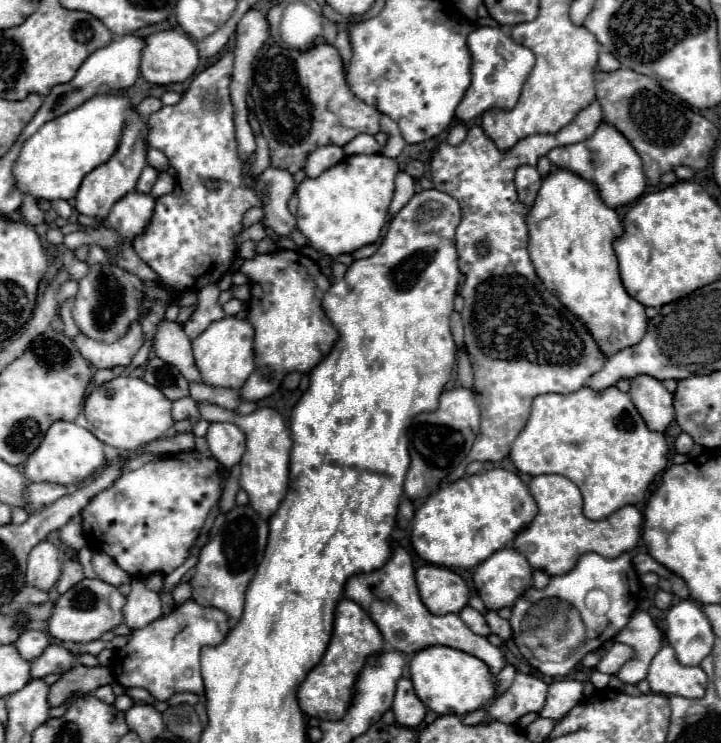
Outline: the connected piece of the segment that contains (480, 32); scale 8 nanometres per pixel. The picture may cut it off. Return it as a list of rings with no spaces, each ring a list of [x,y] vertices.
[[[479,26],[467,36],[467,46],[473,56],[471,64],[471,86],[465,92],[465,98],[455,110],[455,116],[463,122],[469,122],[477,118],[479,114],[487,110],[511,110],[521,94],[523,82],[527,80],[535,56],[529,48],[517,44],[507,36],[501,28],[491,28],[491,26]]]

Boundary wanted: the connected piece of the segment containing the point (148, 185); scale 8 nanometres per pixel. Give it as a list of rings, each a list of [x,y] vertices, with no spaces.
[[[145,166],[143,174],[141,174],[139,182],[137,182],[137,192],[139,194],[149,194],[153,184],[155,184],[155,180],[157,180],[157,176],[159,176],[159,172],[153,166]]]

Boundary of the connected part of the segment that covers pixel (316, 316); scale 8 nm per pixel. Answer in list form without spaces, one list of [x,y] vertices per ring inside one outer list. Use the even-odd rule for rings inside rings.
[[[277,248],[275,252],[257,254],[245,260],[241,272],[251,284],[245,320],[255,328],[253,350],[257,366],[239,396],[243,402],[259,402],[271,396],[287,374],[311,372],[313,366],[317,366],[333,350],[339,340],[339,332],[321,308],[321,298],[329,290],[331,280],[311,258],[297,250]]]

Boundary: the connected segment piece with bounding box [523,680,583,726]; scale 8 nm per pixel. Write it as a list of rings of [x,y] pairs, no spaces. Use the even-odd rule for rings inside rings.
[[[559,680],[549,686],[547,702],[541,712],[533,712],[523,716],[523,726],[529,722],[535,722],[537,718],[549,718],[549,720],[563,720],[565,714],[577,706],[583,700],[583,684],[577,680]]]

